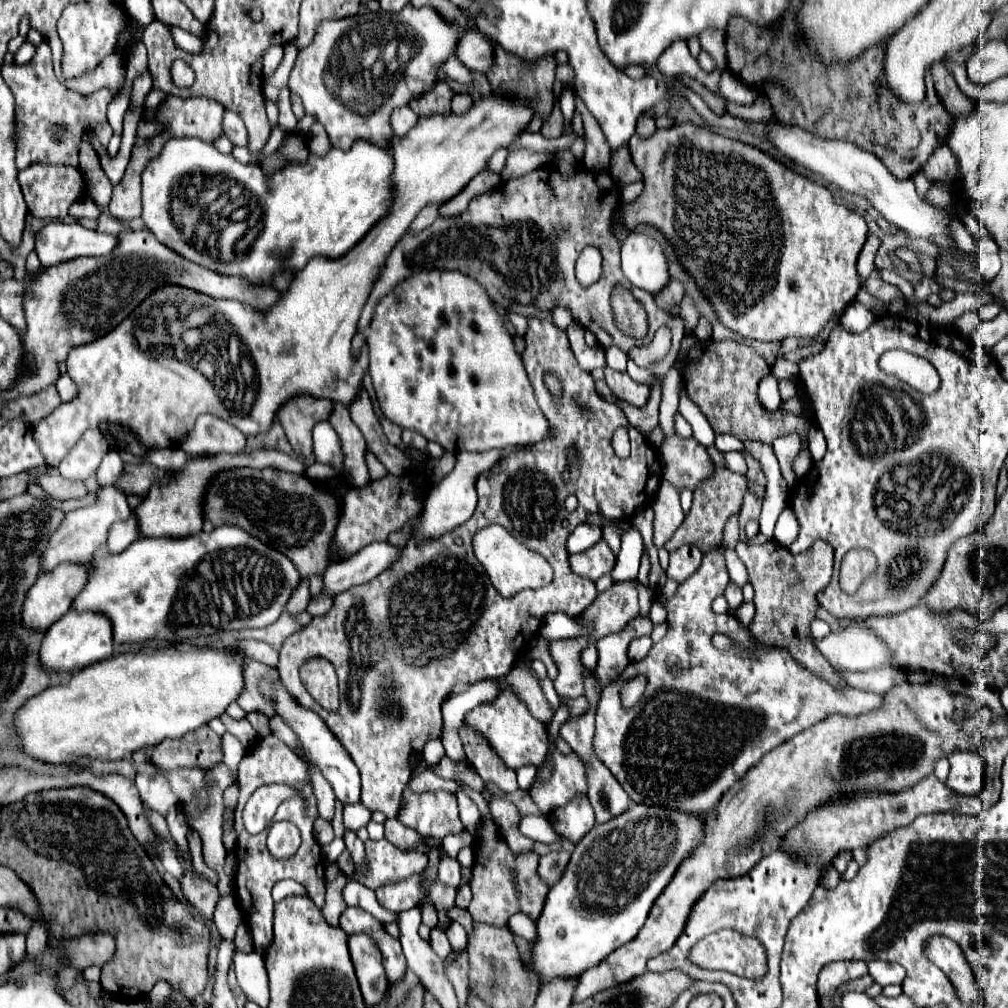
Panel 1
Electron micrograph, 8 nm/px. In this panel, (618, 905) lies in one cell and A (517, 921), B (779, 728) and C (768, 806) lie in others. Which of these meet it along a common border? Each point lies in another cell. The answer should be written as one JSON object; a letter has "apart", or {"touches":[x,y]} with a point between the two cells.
{"A":{"touches":[536,932]},"B":{"touches":[666,807]},"C":{"touches":[653,901]}}

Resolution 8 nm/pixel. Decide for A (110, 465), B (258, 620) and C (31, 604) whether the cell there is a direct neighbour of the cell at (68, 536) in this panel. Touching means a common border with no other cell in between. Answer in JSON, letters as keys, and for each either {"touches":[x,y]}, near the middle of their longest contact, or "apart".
{"A":{"touches":[108,486]},"B":{"touches":[92,556]},"C":{"touches":[65,563]}}

